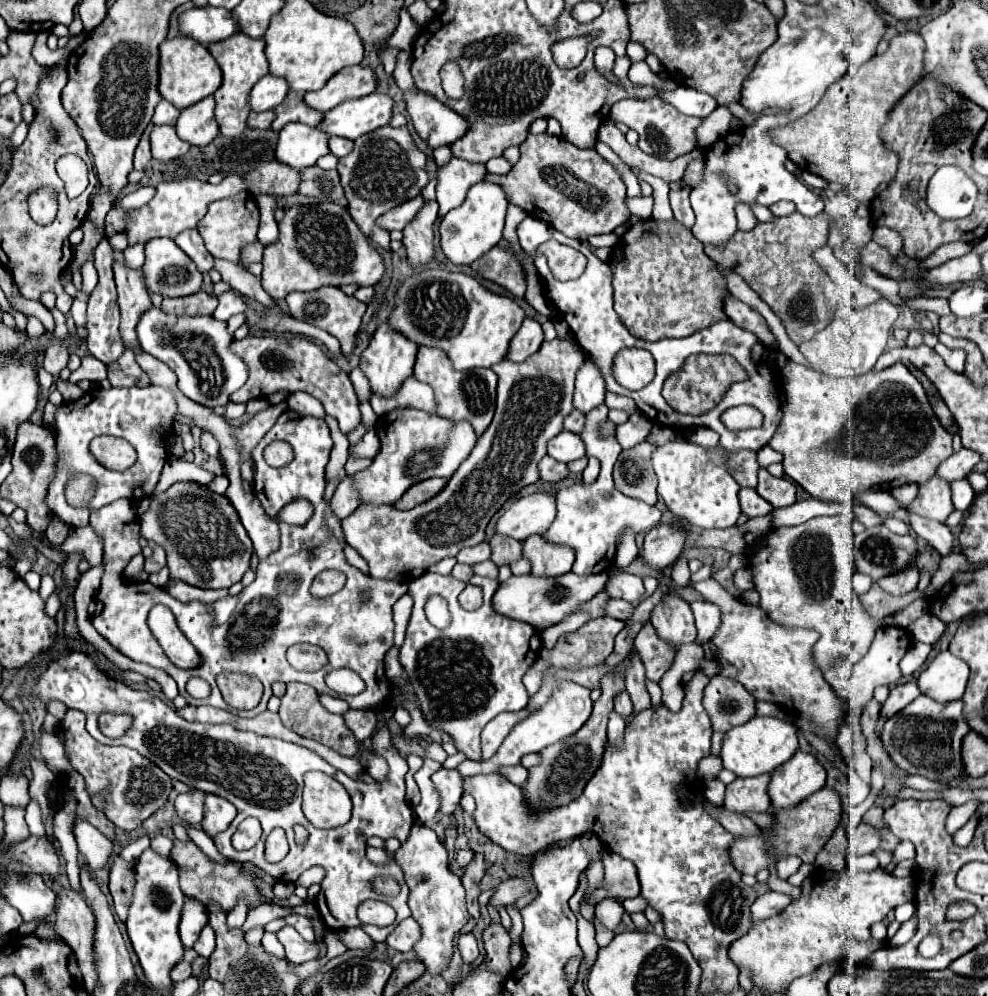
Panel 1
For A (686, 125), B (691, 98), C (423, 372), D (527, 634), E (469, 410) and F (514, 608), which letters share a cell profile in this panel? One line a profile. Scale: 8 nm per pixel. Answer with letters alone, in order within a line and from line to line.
A
B
C E
D
F

